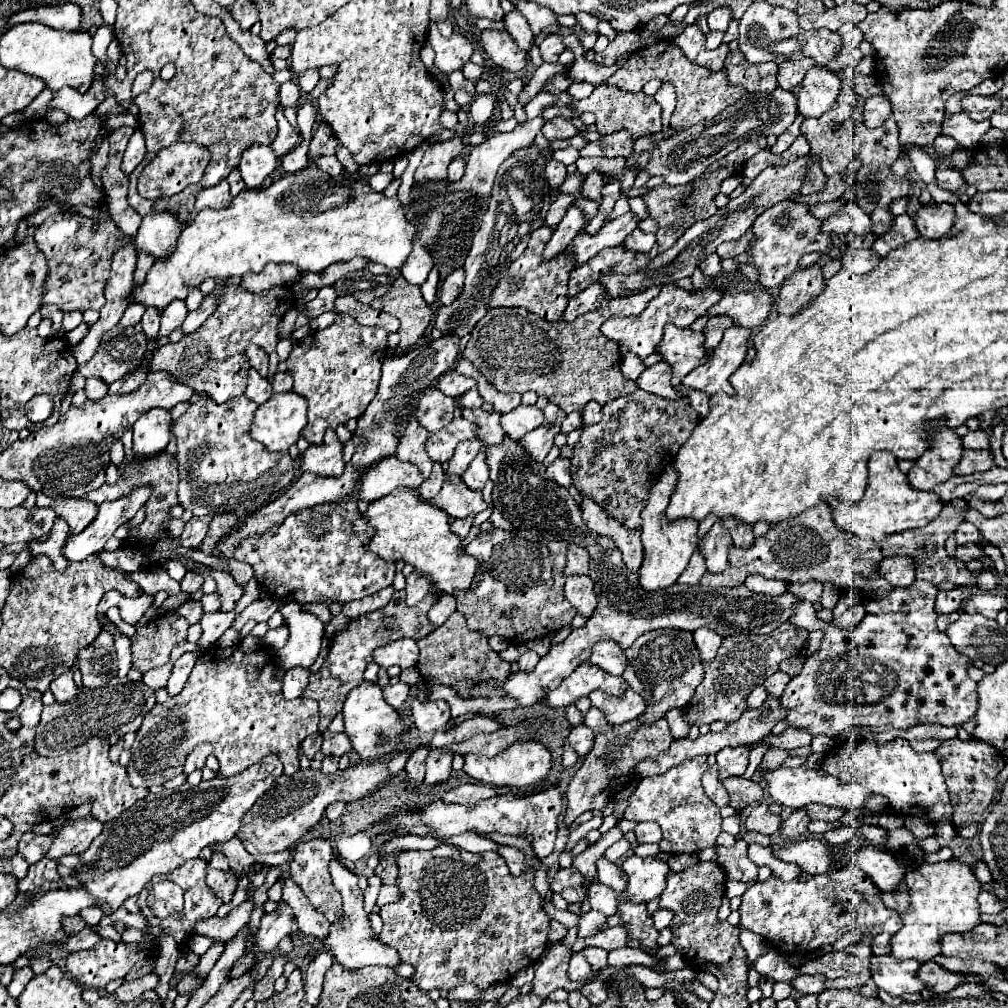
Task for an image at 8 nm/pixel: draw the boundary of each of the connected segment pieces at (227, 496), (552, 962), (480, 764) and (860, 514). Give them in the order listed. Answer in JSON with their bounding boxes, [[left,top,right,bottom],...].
[[173,395,295,515],[531,943,583,999],[465,741,551,787],[829,451,945,541]]

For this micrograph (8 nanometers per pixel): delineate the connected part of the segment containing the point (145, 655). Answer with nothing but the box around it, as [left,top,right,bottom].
[131,615,189,673]

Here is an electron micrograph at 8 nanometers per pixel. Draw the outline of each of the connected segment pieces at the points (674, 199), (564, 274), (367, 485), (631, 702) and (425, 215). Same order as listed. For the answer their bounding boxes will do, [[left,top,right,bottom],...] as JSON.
[[643,137,767,253],[489,225,573,321],[359,457,423,501],[589,689,647,725],[131,165,459,309]]

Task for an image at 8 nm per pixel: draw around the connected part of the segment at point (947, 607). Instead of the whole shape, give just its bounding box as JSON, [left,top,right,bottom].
[935,589,963,615]

